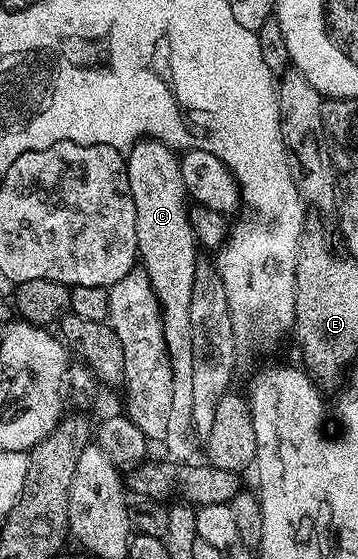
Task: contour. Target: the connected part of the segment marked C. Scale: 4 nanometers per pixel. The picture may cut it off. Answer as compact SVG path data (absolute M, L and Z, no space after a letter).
M144 138L135 141L126 153L127 177L129 190L133 194L133 210L137 214L137 246L138 259L141 261L142 271L146 272L149 282L159 299L159 307L163 314L163 337L167 347L167 357L173 370L173 403L169 406L169 422L165 429L162 443L167 444L166 455L175 462L191 462L196 459L195 451L200 451L201 438L193 426L193 338L189 326L189 302L193 298L195 285L195 248L197 241L191 223L187 218L189 211L189 197L185 190L185 178L181 178L180 157L176 149L160 140Z

